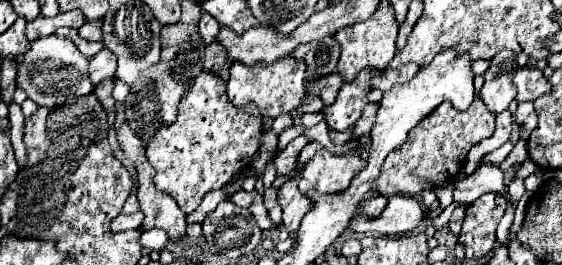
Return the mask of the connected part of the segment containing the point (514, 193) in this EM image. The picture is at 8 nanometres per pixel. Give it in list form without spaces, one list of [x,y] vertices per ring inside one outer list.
[[[519,178],[511,180],[511,184],[507,186],[507,192],[509,192],[509,206],[515,206],[519,202],[519,198],[525,194],[523,180],[519,180]]]

